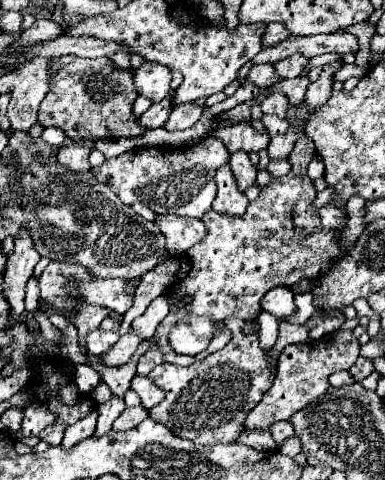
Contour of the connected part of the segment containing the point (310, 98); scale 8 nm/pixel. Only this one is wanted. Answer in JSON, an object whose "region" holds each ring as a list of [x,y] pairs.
{"region":[[[336,61],[336,63],[330,63],[330,65],[324,65],[324,67],[322,67],[320,77],[318,77],[316,81],[312,81],[312,83],[308,85],[308,89],[306,89],[306,99],[304,99],[304,101],[306,101],[308,107],[318,109],[318,107],[322,107],[322,105],[328,101],[328,97],[330,97],[330,93],[332,93],[334,73],[336,73],[342,65],[344,65],[342,61]]]}

